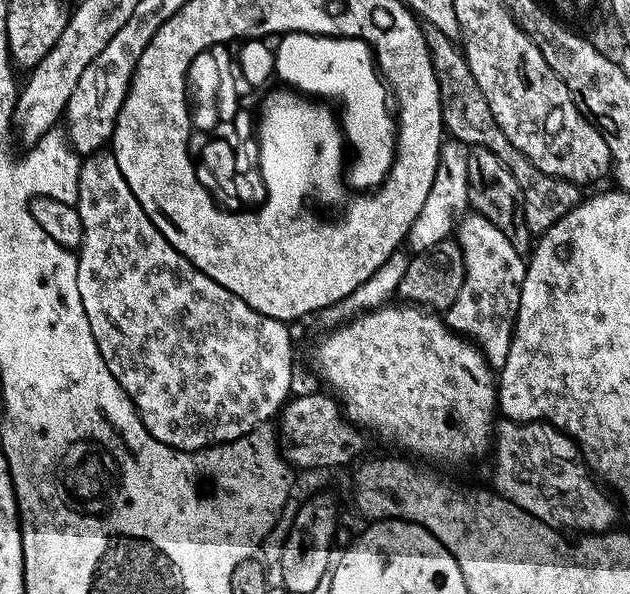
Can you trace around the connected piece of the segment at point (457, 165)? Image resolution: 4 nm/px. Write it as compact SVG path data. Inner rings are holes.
M444 139L437 158L437 174L433 174L433 186L429 186L429 194L417 214L413 226L409 226L409 234L405 241L412 253L428 251L452 235L457 224L457 215L468 211L469 205L469 154L468 145L459 140Z

